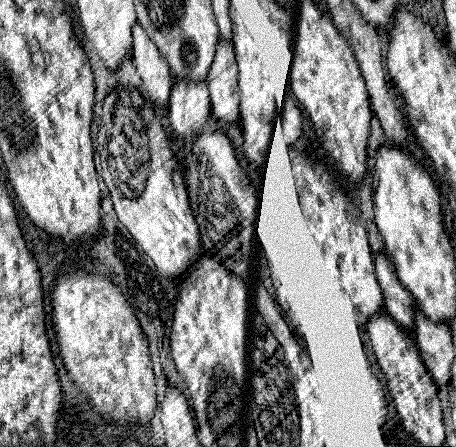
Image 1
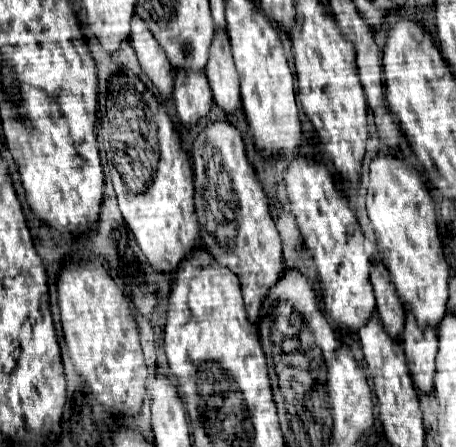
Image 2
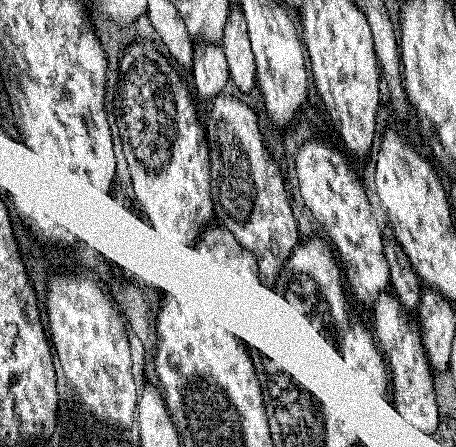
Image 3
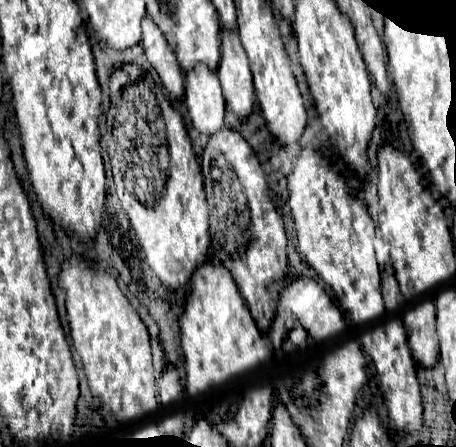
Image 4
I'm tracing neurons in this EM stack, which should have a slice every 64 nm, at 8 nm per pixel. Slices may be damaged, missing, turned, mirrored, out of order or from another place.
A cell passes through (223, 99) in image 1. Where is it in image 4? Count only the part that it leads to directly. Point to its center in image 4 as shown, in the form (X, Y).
(236, 77)

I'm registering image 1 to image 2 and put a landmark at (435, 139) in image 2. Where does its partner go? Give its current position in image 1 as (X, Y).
(444, 130)

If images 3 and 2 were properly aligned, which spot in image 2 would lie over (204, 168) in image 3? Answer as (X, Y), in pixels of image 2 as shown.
(190, 189)

